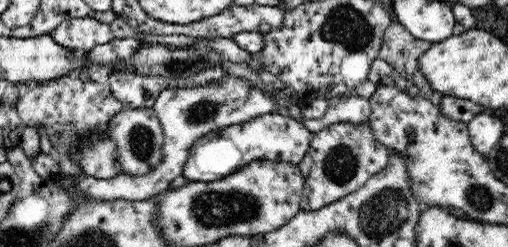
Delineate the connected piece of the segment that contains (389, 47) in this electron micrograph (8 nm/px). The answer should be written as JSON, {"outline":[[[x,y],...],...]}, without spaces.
{"outline":[[[394,21],[384,32],[383,45],[378,57],[384,57],[402,77],[410,80],[418,88],[418,95],[434,104],[442,114],[441,104],[445,96],[430,85],[418,64],[420,56],[431,44],[429,41],[416,39],[404,25]]]}

